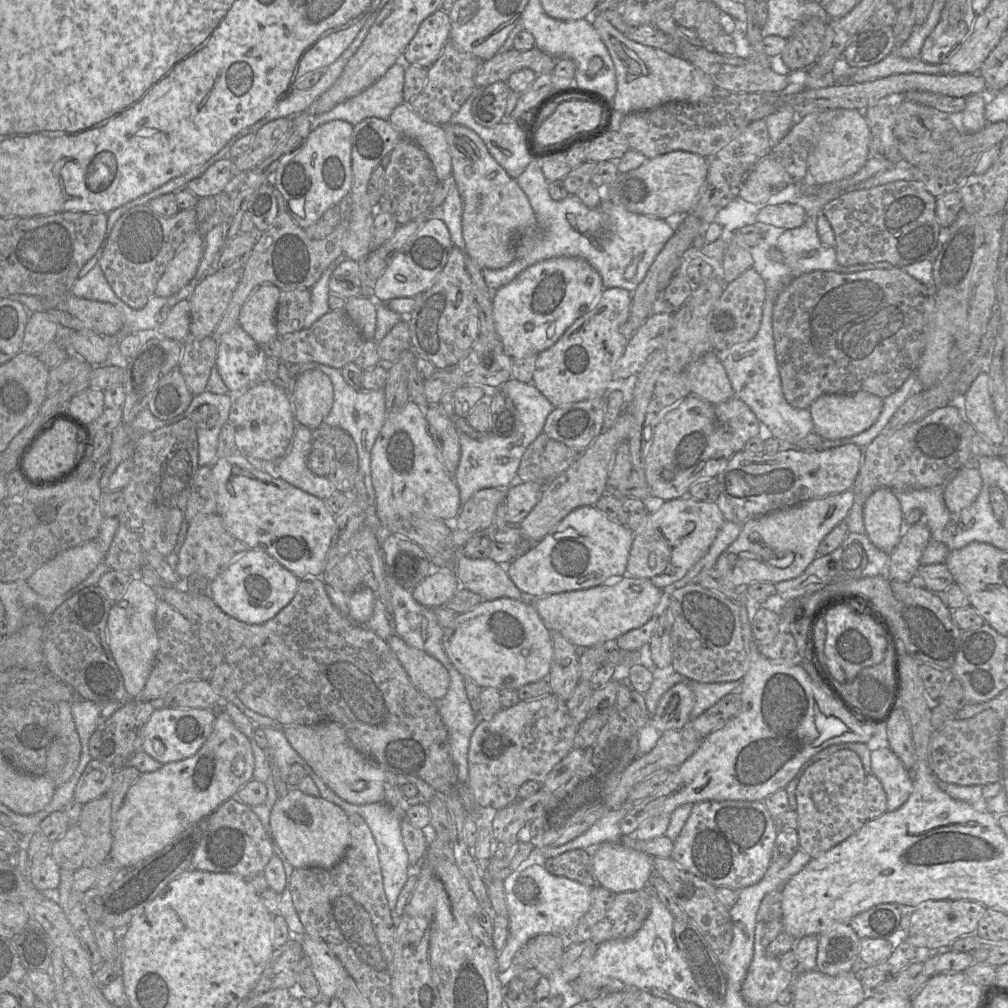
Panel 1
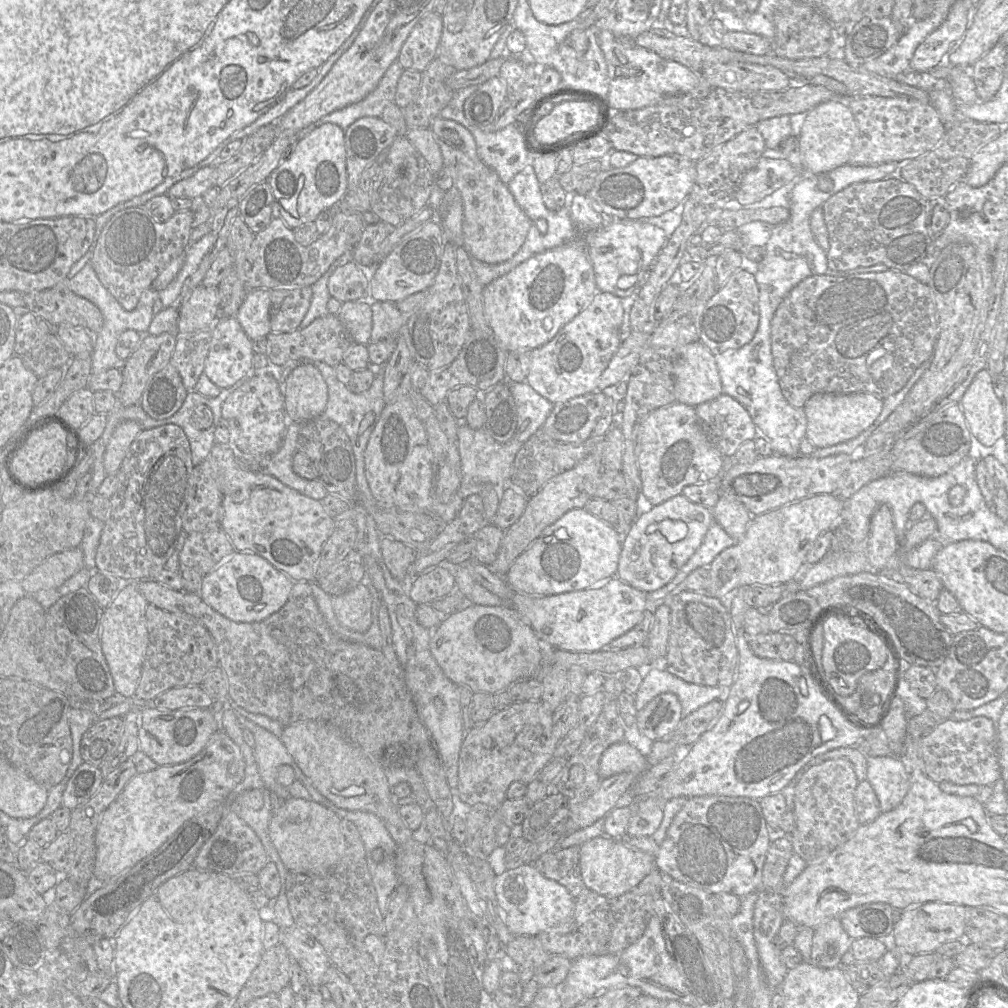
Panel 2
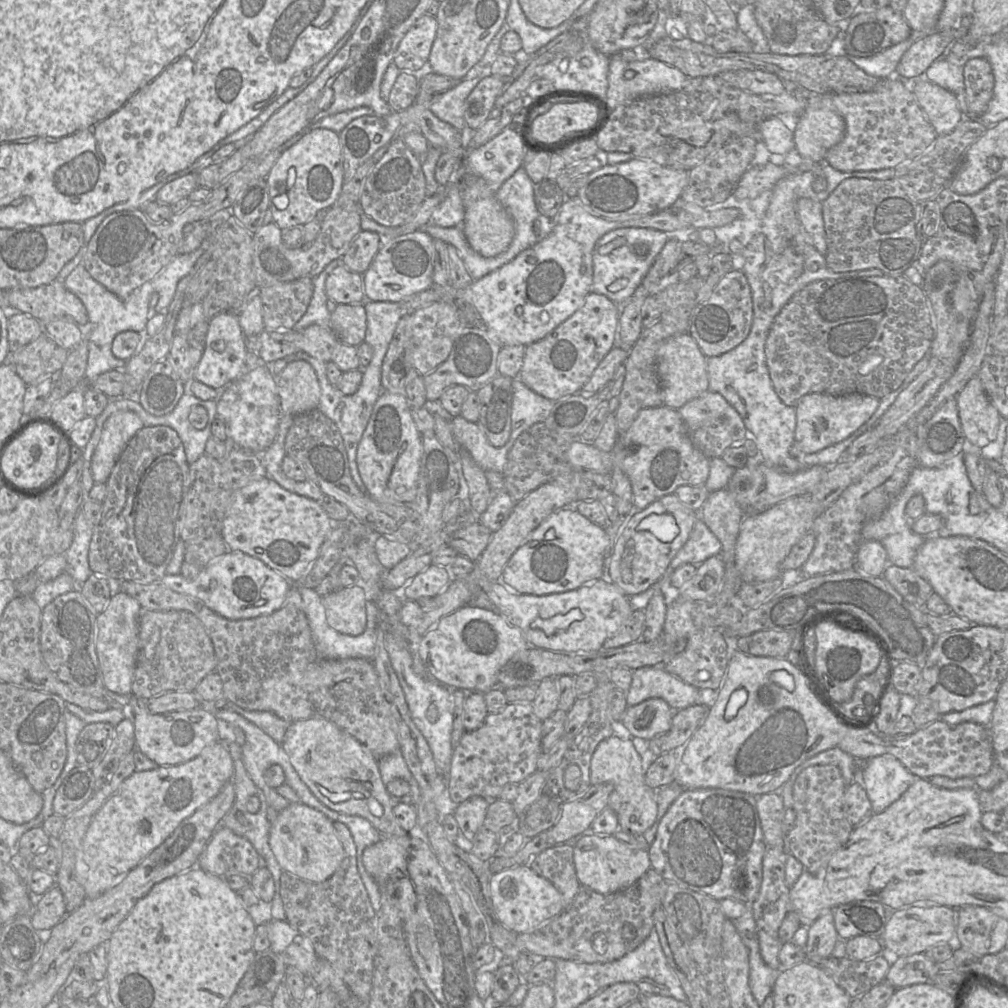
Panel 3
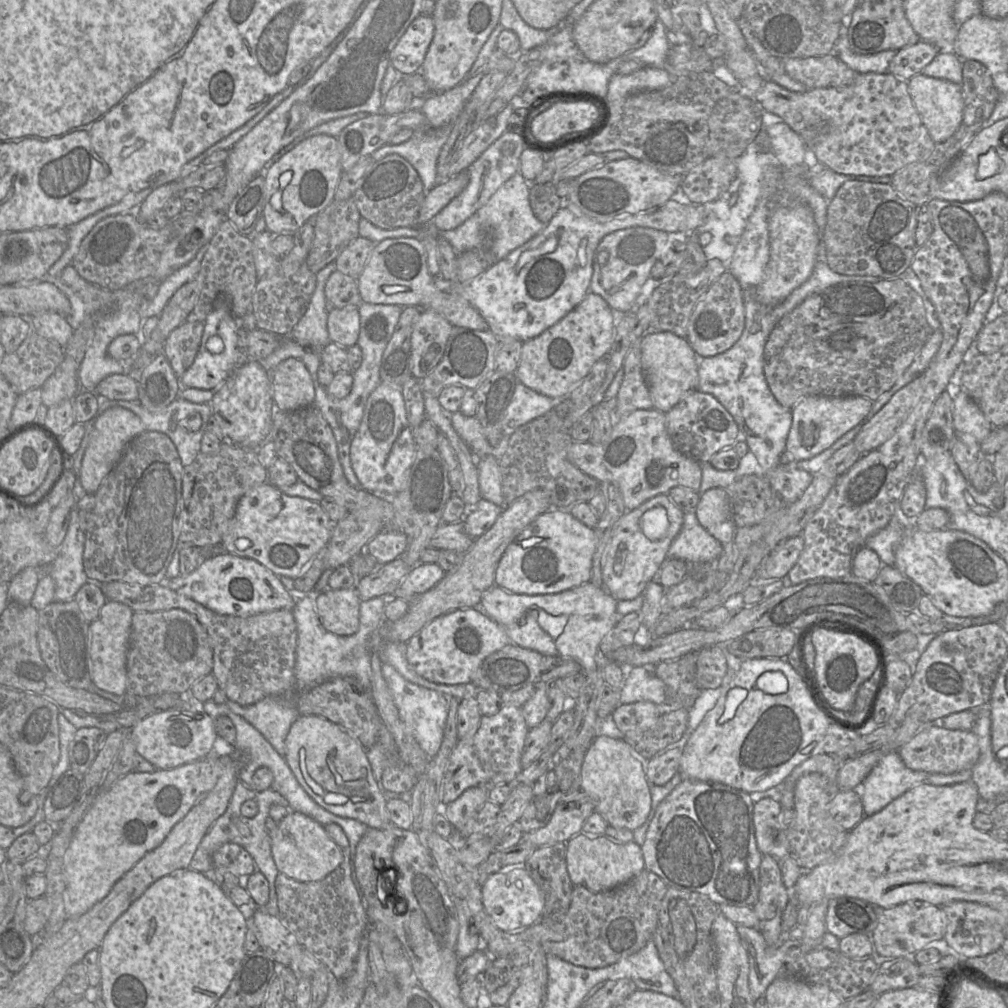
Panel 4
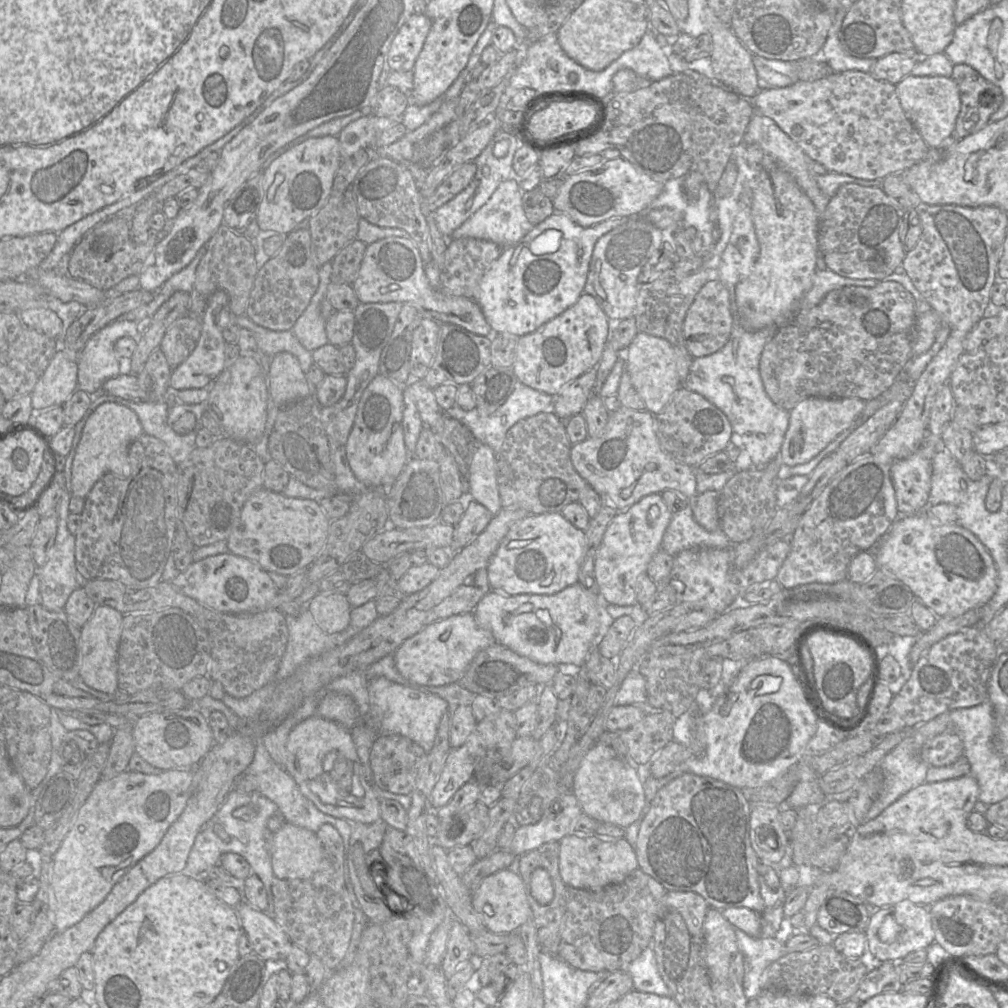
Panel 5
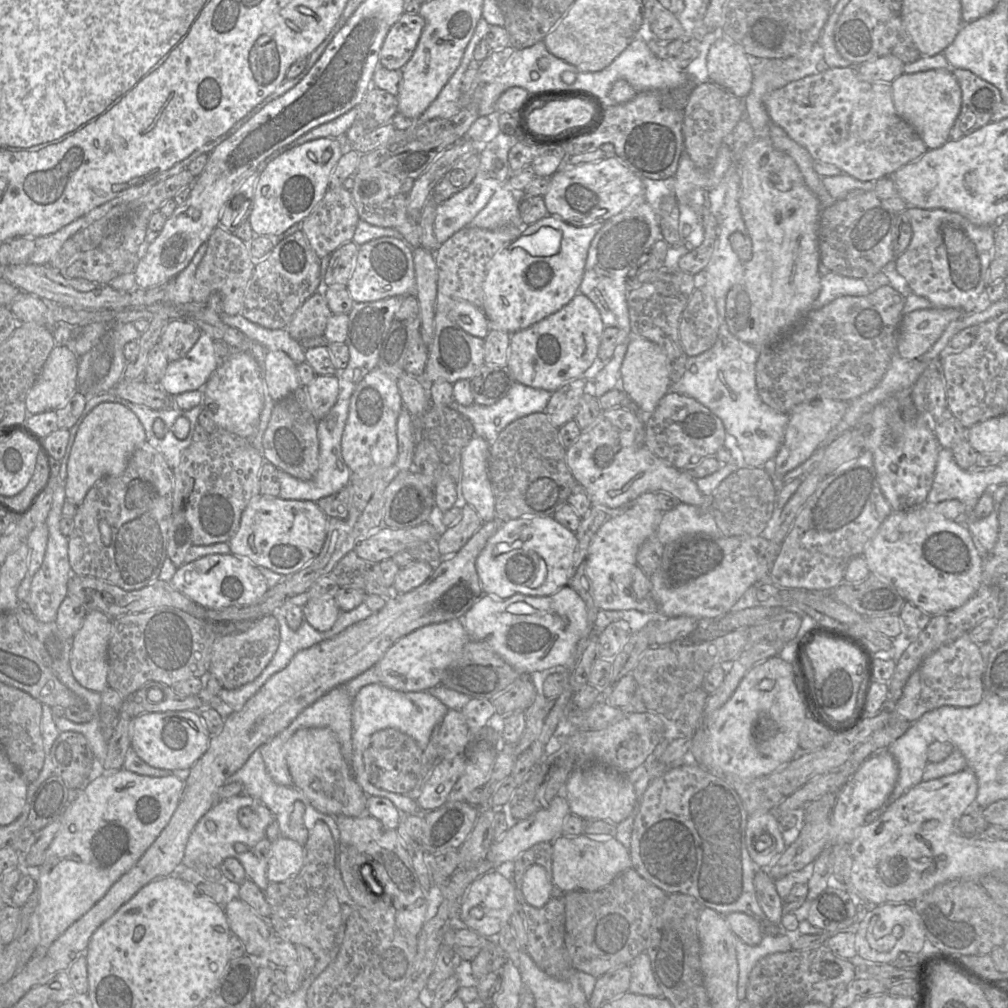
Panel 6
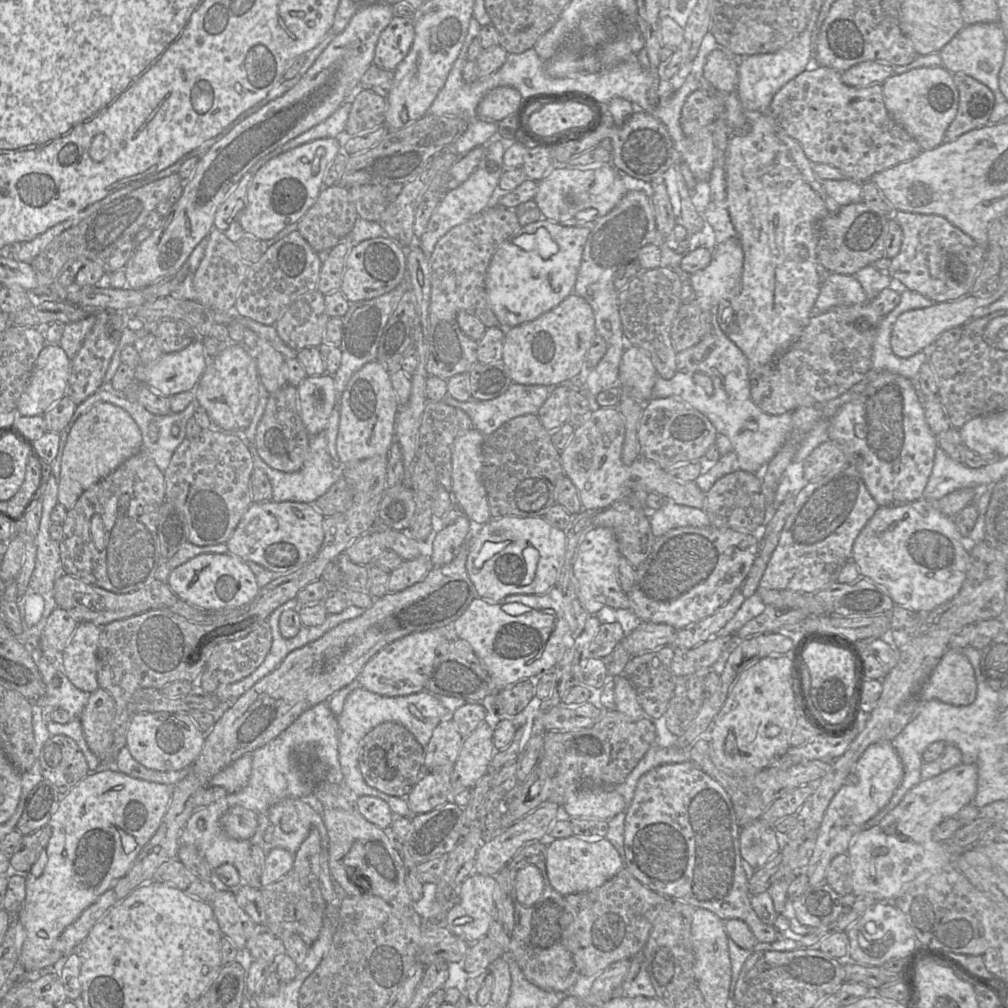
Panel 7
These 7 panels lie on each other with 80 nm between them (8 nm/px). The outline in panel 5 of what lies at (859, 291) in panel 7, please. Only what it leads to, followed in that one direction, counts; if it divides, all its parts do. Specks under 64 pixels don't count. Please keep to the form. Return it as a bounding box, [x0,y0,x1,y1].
[802,269,878,309]

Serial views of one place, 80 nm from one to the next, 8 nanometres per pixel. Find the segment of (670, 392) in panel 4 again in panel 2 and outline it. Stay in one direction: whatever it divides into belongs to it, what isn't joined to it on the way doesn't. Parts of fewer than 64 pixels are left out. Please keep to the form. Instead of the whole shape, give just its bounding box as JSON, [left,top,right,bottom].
[673,341,722,407]

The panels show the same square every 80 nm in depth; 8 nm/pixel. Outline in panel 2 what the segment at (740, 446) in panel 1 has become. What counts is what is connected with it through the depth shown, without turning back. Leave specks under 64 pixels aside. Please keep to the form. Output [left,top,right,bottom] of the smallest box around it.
[694,394,757,457]

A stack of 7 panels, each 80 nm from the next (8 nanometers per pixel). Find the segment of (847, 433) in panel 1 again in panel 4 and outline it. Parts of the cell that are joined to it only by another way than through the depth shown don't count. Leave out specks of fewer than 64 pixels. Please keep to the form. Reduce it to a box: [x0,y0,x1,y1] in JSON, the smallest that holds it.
[785,396,873,461]

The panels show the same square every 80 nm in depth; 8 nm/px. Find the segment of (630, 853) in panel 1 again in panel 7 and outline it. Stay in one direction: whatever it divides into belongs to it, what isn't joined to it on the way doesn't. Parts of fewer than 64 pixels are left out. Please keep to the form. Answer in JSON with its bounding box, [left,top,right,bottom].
[546,836,625,896]

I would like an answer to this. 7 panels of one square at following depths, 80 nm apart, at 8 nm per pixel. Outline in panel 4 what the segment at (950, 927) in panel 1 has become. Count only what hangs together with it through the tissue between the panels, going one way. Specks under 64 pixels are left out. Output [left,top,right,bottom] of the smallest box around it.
[871,901,946,958]

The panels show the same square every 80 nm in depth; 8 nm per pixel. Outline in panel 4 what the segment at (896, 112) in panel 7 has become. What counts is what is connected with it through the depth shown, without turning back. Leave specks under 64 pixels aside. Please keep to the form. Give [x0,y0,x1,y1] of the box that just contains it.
[907,74,964,143]

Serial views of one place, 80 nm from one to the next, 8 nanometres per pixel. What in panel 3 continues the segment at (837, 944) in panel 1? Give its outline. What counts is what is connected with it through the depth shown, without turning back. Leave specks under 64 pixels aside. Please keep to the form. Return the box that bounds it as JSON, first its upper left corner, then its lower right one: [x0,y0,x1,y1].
[804,911,838,964]

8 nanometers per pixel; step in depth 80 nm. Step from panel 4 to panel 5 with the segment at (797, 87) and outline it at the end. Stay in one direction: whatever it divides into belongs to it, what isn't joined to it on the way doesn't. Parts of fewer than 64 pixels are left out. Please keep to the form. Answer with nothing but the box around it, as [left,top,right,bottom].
[752,55,798,88]

